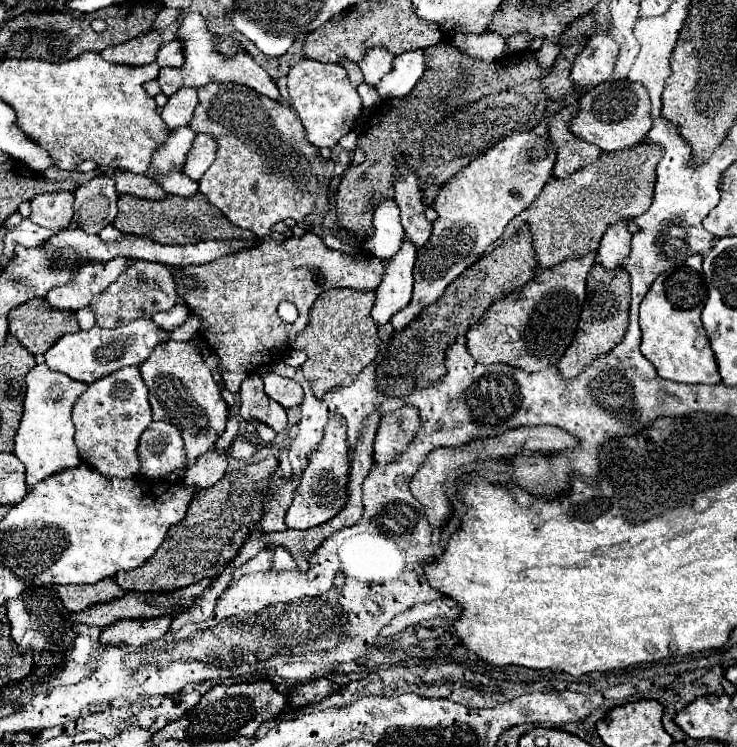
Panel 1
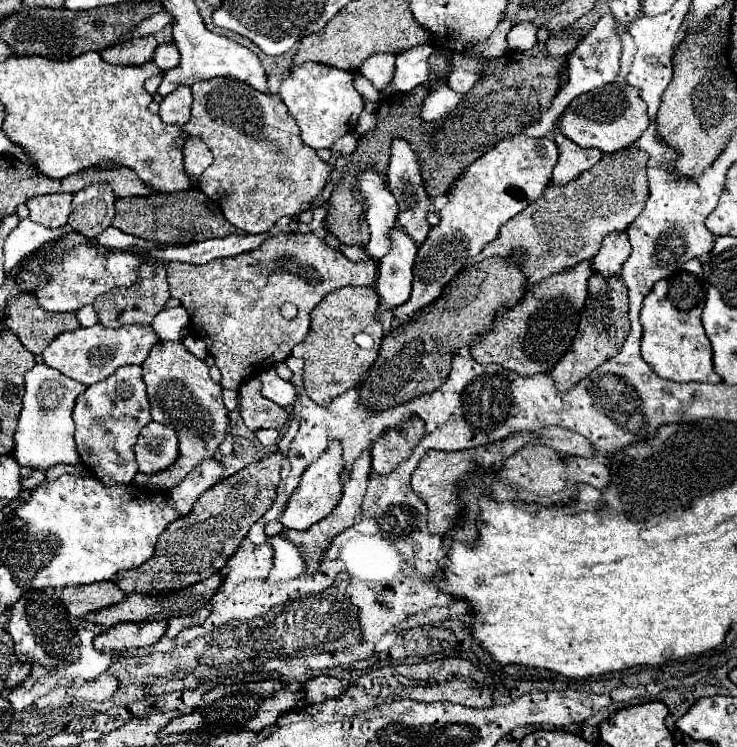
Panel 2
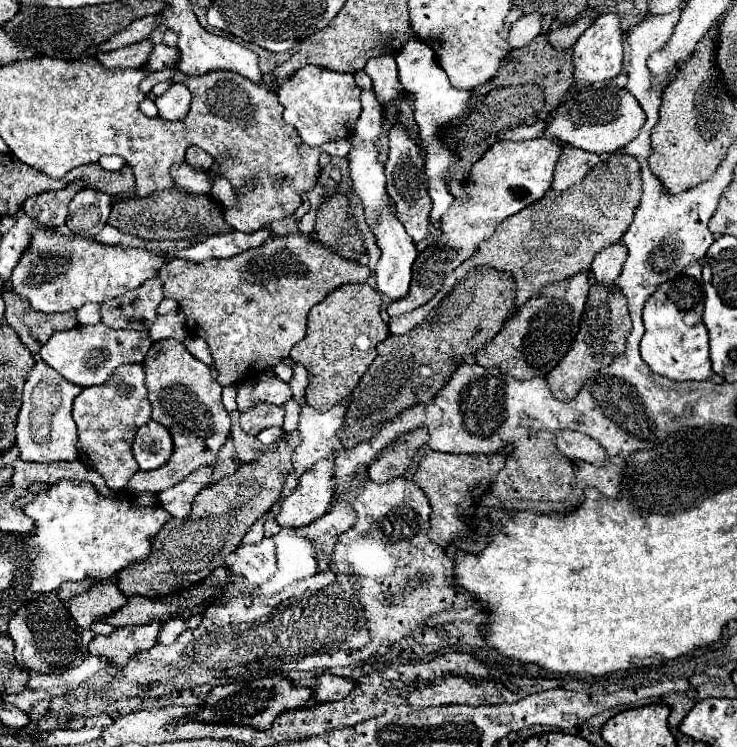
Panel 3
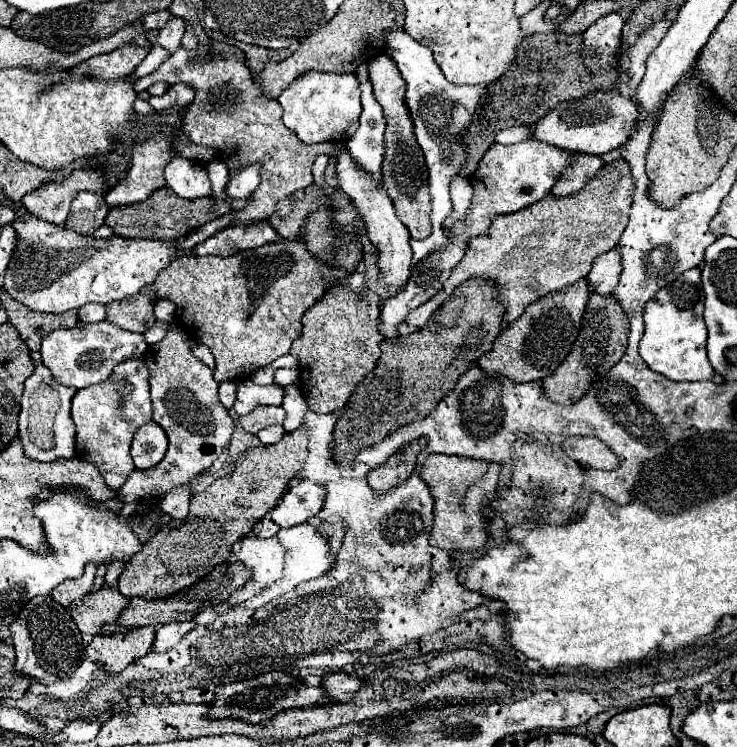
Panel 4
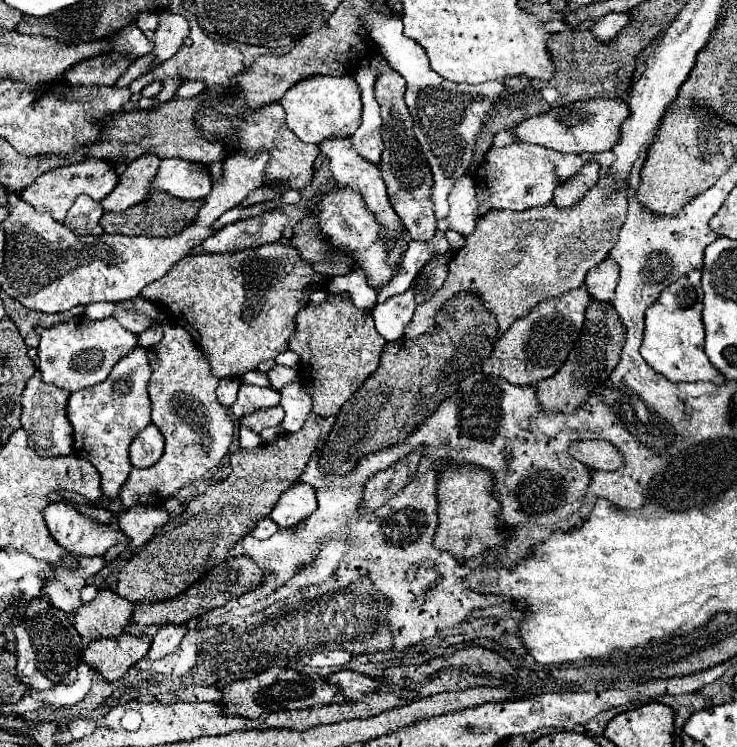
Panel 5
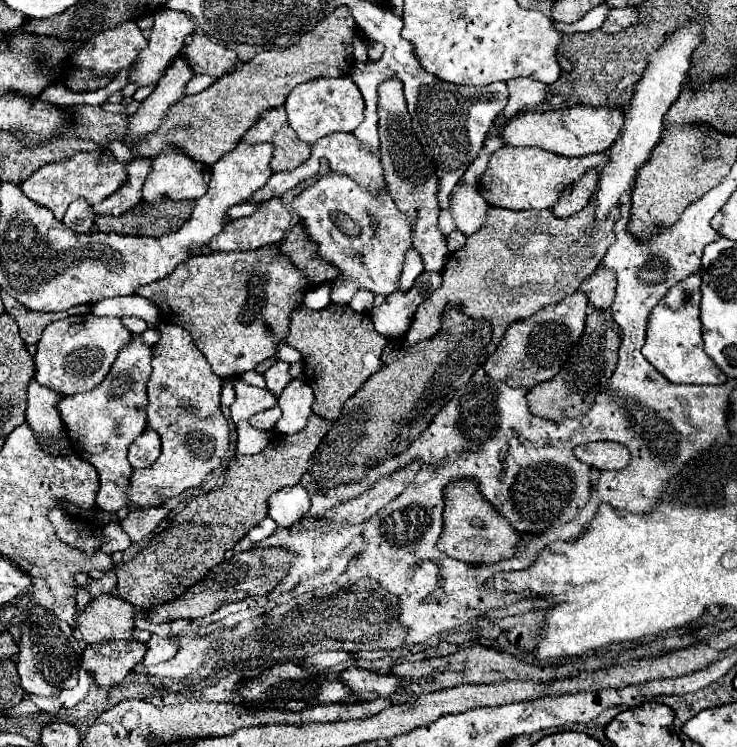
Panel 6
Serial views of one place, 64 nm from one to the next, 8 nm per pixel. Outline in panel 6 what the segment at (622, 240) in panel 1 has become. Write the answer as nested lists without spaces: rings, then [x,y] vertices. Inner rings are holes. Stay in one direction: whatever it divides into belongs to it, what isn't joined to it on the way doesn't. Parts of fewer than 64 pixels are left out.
[[[596,270],[580,286],[580,292],[588,296],[588,302],[596,310],[608,310],[612,306],[614,290],[616,290],[616,278],[614,274],[610,274],[610,270]]]

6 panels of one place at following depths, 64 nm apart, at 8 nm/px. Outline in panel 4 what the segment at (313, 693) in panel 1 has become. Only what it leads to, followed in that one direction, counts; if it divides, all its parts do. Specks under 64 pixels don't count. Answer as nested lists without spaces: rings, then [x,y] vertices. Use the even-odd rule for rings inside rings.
[[[334,672],[334,674],[326,674],[322,678],[322,688],[326,690],[326,696],[336,702],[352,700],[352,696],[362,686],[364,686],[364,682],[360,678],[346,674],[346,672]]]

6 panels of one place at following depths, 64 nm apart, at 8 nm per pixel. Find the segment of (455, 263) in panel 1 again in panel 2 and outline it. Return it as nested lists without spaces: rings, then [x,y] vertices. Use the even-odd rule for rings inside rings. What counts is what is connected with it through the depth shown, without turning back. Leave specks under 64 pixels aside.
[[[514,136],[514,138],[501,140],[494,148],[490,148],[486,153],[482,154],[476,162],[472,162],[466,168],[466,174],[462,174],[462,178],[458,178],[458,182],[454,182],[454,186],[448,190],[450,202],[442,208],[440,224],[430,230],[430,234],[428,234],[426,242],[422,244],[422,248],[418,248],[412,294],[410,294],[408,302],[392,308],[392,314],[396,318],[406,318],[406,316],[414,314],[416,310],[420,310],[422,306],[428,306],[430,302],[434,302],[442,294],[442,288],[458,272],[458,268],[468,258],[482,252],[482,248],[498,236],[498,230],[500,230],[500,226],[504,222],[508,222],[512,216],[522,212],[530,202],[534,202],[534,200],[538,200],[542,196],[544,188],[550,184],[552,168],[556,166],[556,160],[558,160],[558,146],[550,138]]]

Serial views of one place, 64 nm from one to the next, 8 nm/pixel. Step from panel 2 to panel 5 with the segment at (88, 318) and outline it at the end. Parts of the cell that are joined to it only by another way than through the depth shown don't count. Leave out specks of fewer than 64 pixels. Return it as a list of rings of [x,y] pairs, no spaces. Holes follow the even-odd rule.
[[[100,302],[100,304],[90,304],[90,306],[86,306],[86,316],[90,318],[90,320],[104,320],[104,318],[108,318],[108,316],[112,316],[114,314],[114,308],[118,306],[120,302]]]

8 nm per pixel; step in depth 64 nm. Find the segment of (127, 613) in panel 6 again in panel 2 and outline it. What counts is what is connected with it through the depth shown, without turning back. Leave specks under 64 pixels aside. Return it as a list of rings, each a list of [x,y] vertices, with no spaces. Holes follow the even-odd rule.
[[[96,582],[90,586],[68,586],[68,588],[62,588],[60,592],[60,600],[64,602],[64,606],[80,622],[84,622],[86,614],[120,604],[124,598],[126,594],[114,582]]]

